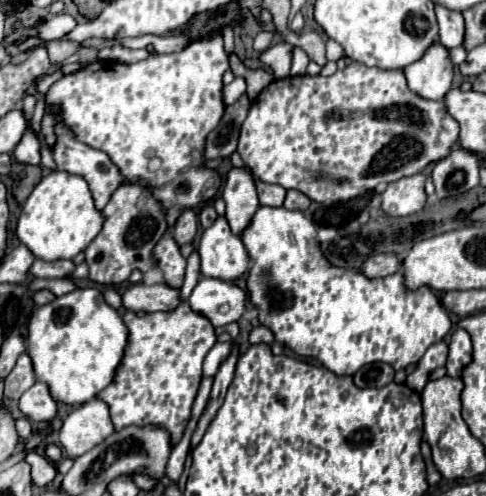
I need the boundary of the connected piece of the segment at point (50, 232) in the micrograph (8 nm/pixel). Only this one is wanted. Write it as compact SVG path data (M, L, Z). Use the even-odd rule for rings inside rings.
M51 171L27 197L23 211L17 219L17 237L27 245L35 257L43 261L73 259L81 253L101 231L103 213L95 207L95 199L89 191L89 183L81 175L67 171Z

